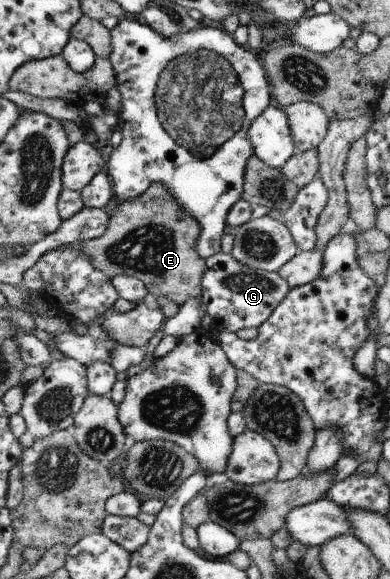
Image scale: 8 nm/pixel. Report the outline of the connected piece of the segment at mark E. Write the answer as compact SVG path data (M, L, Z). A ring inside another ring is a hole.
M155 183L139 197L118 202L115 214L110 216L106 231L100 237L61 248L71 247L77 252L82 252L97 270L104 271L110 279L121 274L137 277L143 281L149 293L158 297L166 296L181 306L190 297L197 297L200 300L202 293L200 284L206 269L206 260L196 251L196 240L199 236L200 223L176 202L168 187Z

